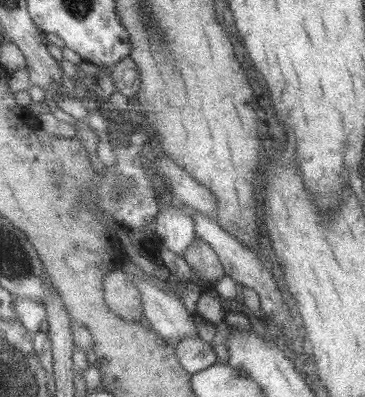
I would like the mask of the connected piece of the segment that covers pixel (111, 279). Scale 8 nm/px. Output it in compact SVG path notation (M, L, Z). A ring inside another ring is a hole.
M123 269L112 270L104 280L107 304L124 320L136 322L143 315L142 294L132 274Z

